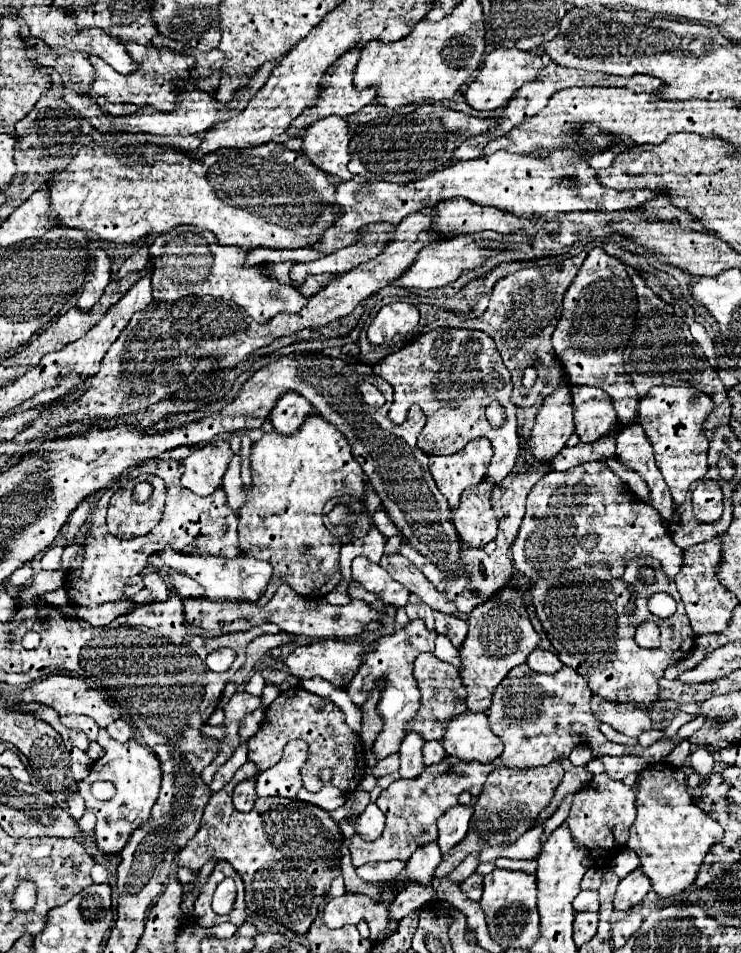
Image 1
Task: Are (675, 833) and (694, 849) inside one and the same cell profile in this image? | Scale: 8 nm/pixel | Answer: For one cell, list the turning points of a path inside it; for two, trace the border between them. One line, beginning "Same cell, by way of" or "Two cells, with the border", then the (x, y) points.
Same cell, by way of (691, 831)

